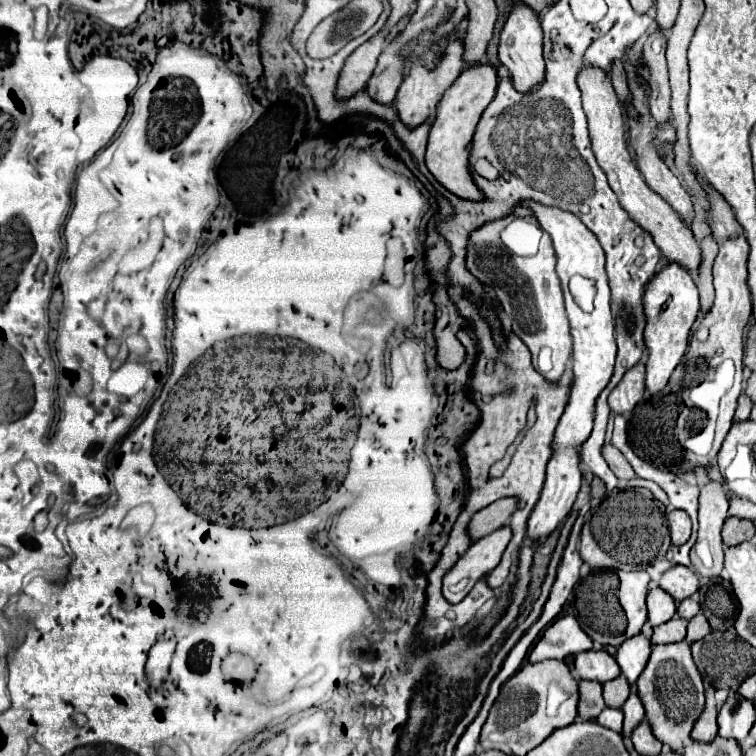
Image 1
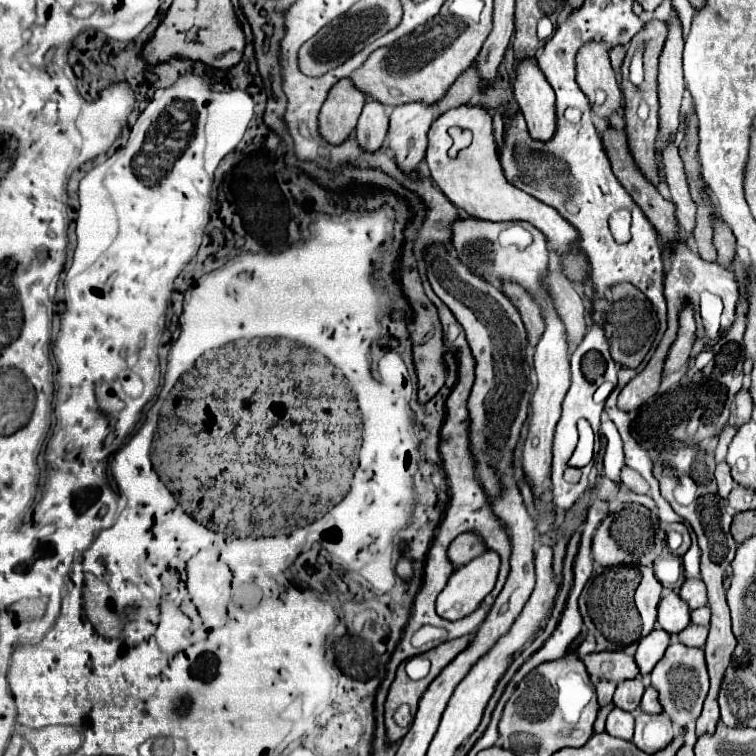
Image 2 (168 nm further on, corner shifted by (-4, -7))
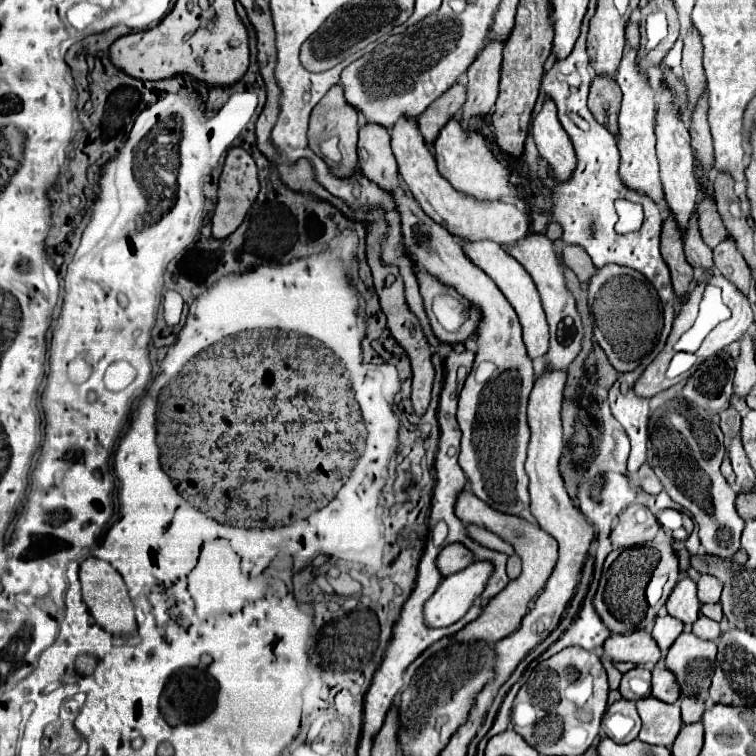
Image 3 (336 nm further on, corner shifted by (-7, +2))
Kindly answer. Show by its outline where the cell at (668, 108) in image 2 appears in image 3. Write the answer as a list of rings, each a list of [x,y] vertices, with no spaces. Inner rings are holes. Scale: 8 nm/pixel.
[[[667,87],[661,91],[659,99],[659,117],[657,117],[657,155],[659,155],[659,165],[661,165],[661,183],[665,189],[665,201],[669,205],[669,211],[675,217],[677,227],[685,233],[689,219],[695,213],[695,201],[699,195],[699,185],[693,173],[693,149],[689,145],[689,125],[679,119],[677,107],[673,105],[673,95]]]

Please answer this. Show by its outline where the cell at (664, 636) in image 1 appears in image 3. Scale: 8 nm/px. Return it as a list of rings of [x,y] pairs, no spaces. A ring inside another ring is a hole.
[[[703,615],[693,623],[691,631],[693,631],[697,637],[701,637],[701,639],[717,639],[719,633],[721,633],[719,623],[717,623],[717,621],[711,621],[711,619],[703,617]]]

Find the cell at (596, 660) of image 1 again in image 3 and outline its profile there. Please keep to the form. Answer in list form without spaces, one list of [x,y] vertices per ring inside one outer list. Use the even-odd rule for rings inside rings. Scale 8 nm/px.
[[[633,631],[631,635],[613,633],[605,645],[605,655],[611,661],[631,661],[635,665],[657,663],[661,659],[661,649],[657,641],[647,631]]]

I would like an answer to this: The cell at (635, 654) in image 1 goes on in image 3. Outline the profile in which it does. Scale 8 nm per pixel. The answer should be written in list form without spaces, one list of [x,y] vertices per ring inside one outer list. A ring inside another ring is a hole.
[[[659,615],[657,621],[655,621],[653,637],[655,637],[655,641],[659,643],[661,651],[667,653],[669,645],[681,635],[681,631],[683,631],[683,623],[681,623],[681,621],[677,621],[677,619],[671,617],[671,615]]]

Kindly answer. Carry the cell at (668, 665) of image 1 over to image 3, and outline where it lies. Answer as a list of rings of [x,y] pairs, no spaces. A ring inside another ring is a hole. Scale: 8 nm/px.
[[[683,631],[667,651],[667,669],[671,669],[683,687],[683,695],[703,691],[711,683],[715,671],[717,645],[713,641],[703,641],[691,631]]]

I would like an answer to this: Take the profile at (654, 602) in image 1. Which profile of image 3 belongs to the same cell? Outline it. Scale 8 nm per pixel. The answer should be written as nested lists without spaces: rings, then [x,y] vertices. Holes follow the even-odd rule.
[[[683,577],[667,599],[667,611],[685,625],[691,625],[699,619],[699,609],[701,603],[697,599],[697,583],[691,577]]]

